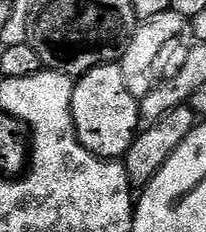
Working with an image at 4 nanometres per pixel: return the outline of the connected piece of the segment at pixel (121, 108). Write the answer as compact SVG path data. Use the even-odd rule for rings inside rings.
M120 63L92 68L79 77L73 85L71 114L79 142L100 160L120 161L125 157L142 123L138 97L127 90Z

